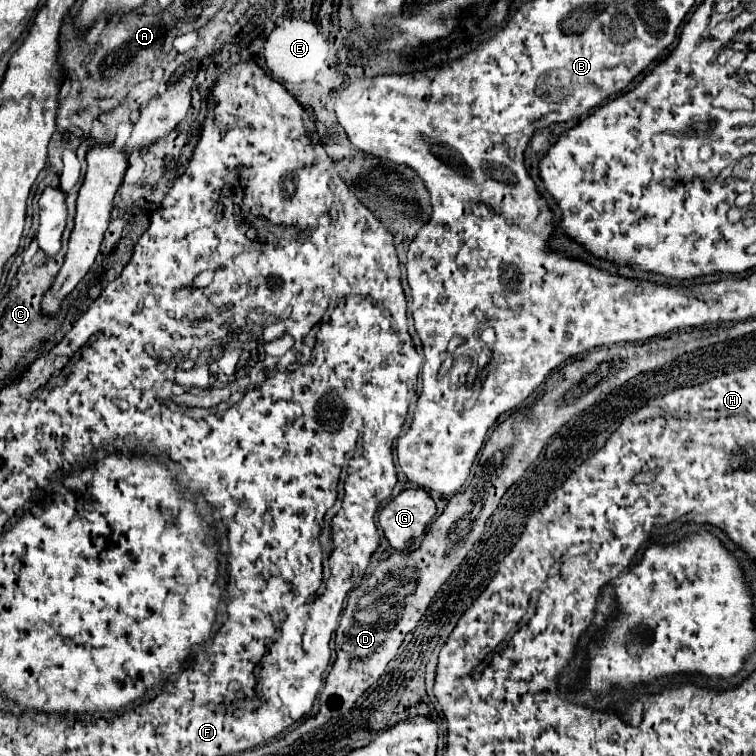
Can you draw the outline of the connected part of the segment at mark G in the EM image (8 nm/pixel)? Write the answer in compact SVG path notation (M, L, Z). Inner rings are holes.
M407 488L379 514L379 526L397 552L407 550L435 516L435 502L423 488Z

